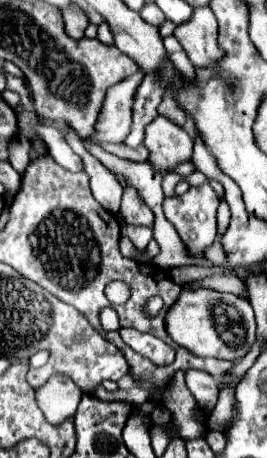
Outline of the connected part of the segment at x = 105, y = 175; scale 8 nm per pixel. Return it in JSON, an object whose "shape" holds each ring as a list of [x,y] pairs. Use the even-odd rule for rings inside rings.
{"shape":[[[71,132],[71,134],[67,134],[65,138],[67,138],[67,142],[71,144],[71,148],[73,148],[73,150],[81,156],[81,160],[83,160],[85,172],[87,172],[89,178],[91,178],[91,192],[93,192],[95,200],[97,200],[103,208],[107,208],[109,212],[117,214],[119,204],[121,204],[121,194],[123,194],[123,190],[121,190],[119,182],[115,180],[115,176],[113,176],[97,158],[93,158],[93,156],[83,148],[83,144],[79,142],[77,132]]]}

